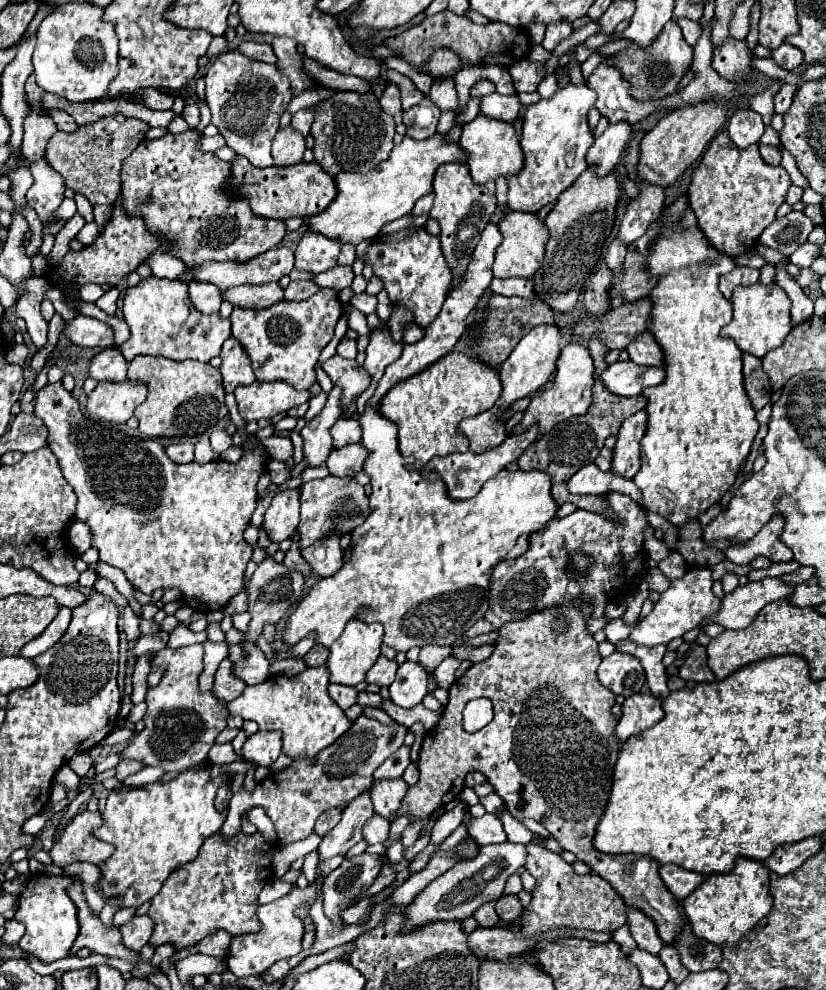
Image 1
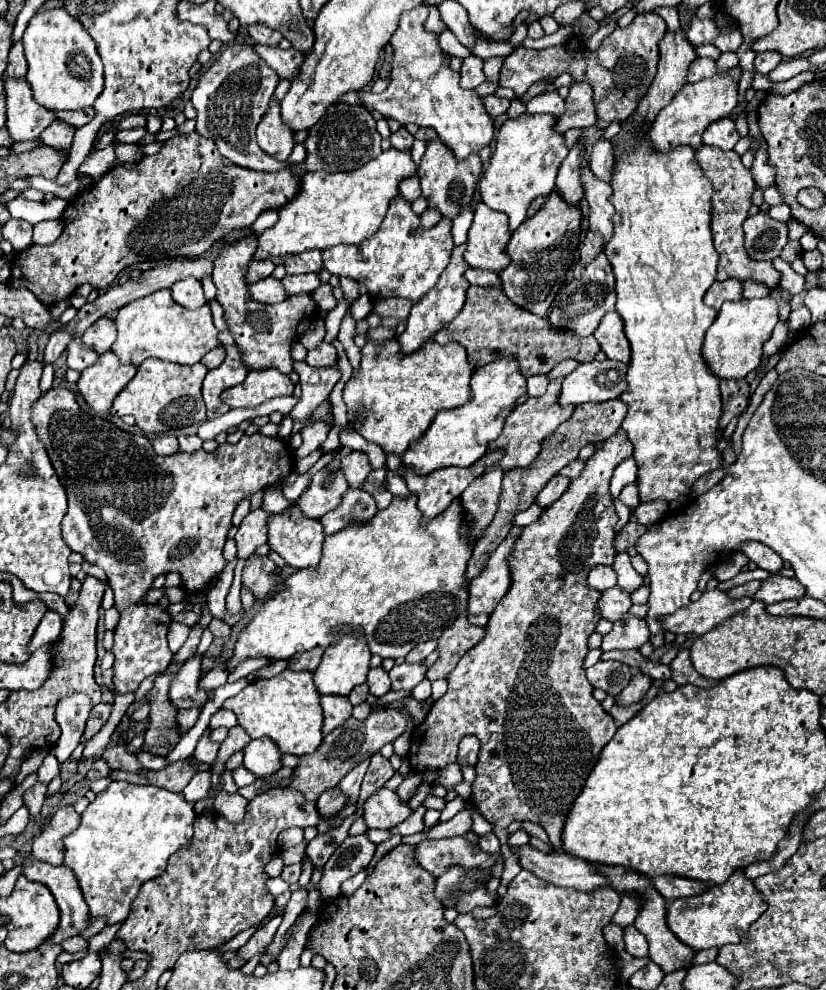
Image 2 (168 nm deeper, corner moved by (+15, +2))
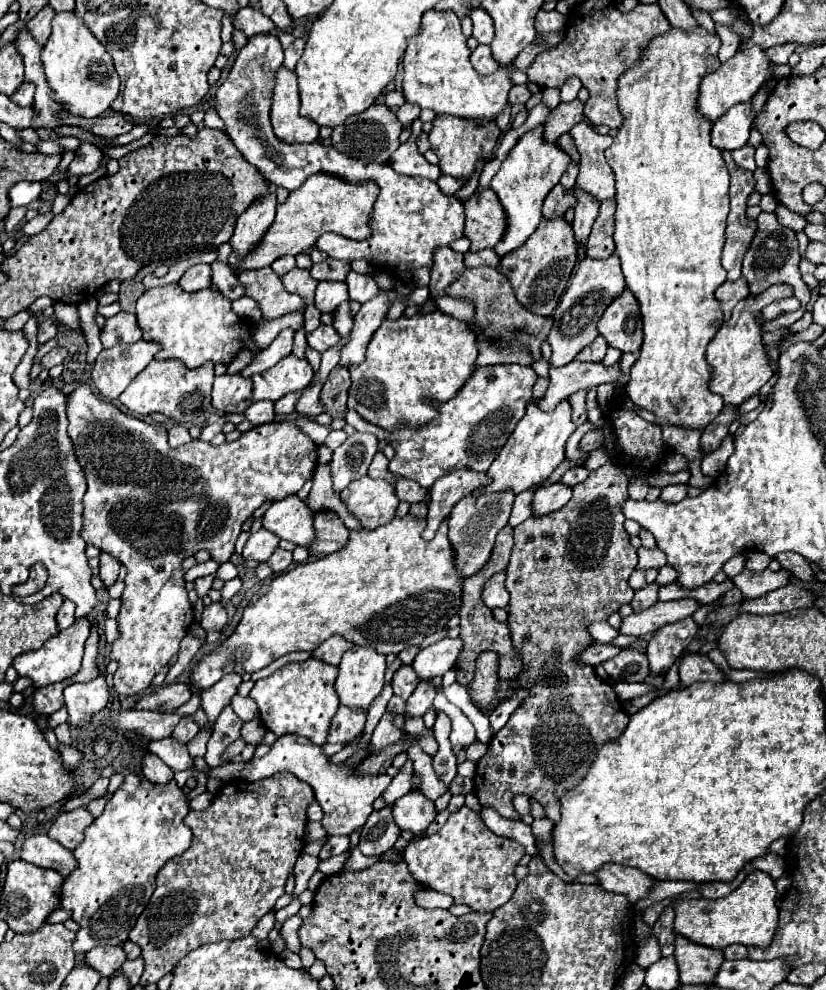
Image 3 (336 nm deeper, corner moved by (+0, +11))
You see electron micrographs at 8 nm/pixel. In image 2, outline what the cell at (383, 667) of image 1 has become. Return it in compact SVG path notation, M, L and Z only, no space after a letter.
M371 667L369 673L367 673L367 681L365 683L369 685L369 691L375 697L385 695L391 689L391 681L389 681L387 671L383 667Z

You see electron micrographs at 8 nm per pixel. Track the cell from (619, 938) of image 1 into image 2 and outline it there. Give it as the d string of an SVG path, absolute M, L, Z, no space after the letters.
M623 895L623 897L621 897L621 905L619 905L617 913L613 915L611 923L619 925L619 927L627 927L627 925L631 925L631 923L635 921L637 913L639 913L639 903L637 903L637 899Z

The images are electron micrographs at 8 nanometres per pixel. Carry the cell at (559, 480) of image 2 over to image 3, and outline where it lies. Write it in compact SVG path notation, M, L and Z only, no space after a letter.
M560 482L540 486L532 498L532 516L536 518L548 516L550 512L556 512L558 508L562 508L570 498L572 498L572 488Z

